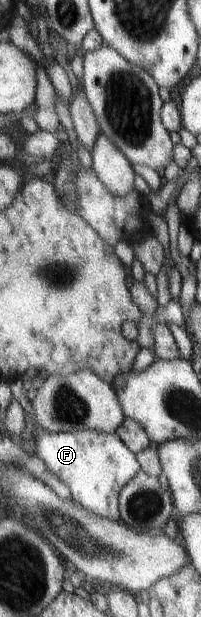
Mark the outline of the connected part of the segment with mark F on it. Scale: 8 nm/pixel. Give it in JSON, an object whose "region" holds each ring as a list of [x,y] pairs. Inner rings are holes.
{"region":[[[38,426],[34,433],[36,454],[66,484],[71,498],[99,516],[120,521],[120,494],[142,470],[137,455],[115,433],[85,429],[72,433],[54,433]]]}

